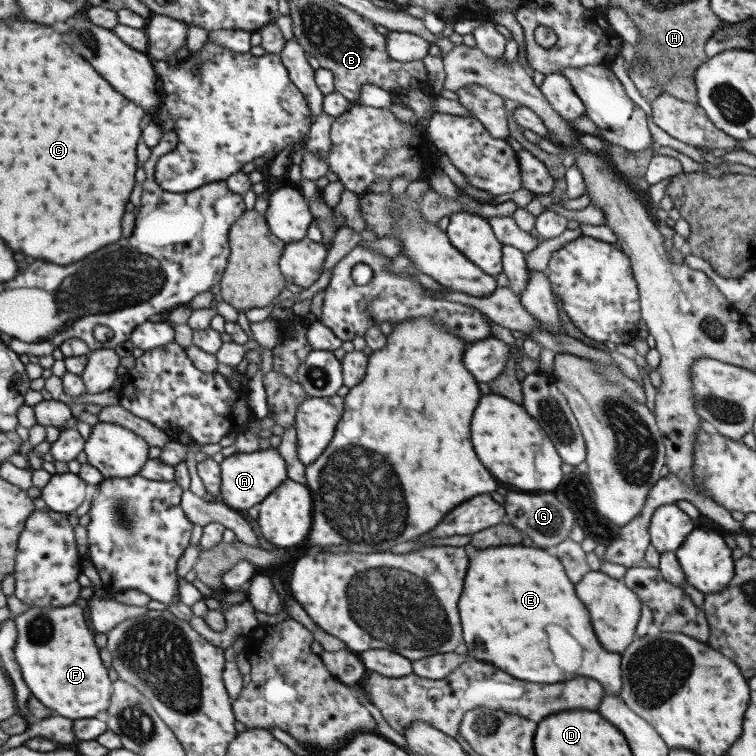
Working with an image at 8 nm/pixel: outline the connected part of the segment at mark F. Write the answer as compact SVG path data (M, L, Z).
M75 604L67 607L30 605L27 611L13 617L18 628L18 642L13 651L32 696L70 720L94 718L104 712L110 704L112 682L100 660L84 610Z

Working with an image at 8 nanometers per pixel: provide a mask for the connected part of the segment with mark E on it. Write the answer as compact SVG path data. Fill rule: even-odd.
M470 544L464 548L470 558L468 574L464 578L464 592L460 596L458 608L460 608L460 620L462 620L462 632L464 642L468 646L468 654L480 662L492 664L496 668L502 668L510 676L516 676L520 680L528 682L542 682L542 684L554 684L562 680L570 680L576 676L588 676L598 680L608 694L618 694L622 686L621 653L604 650L600 642L596 640L596 634L590 624L590 614L586 606L578 600L574 592L574 584L568 580L564 566L556 556L550 556L542 548L530 548L530 546L498 546L498 548L472 548ZM554 626L554 632L562 628L568 636L572 636L572 644L568 650L558 652L554 656L554 650L550 646L550 630Z

